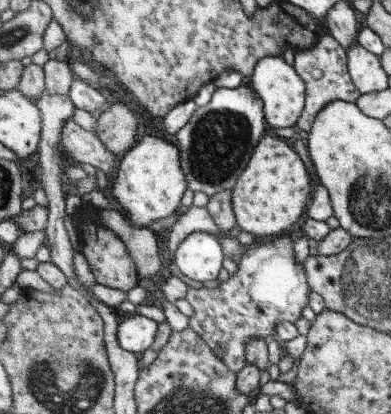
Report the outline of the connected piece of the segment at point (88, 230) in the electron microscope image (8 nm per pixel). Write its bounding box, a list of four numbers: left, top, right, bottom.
[75,203,139,292]

